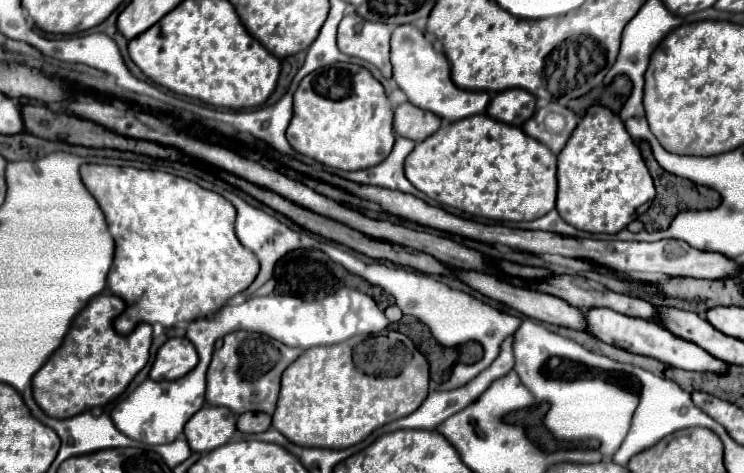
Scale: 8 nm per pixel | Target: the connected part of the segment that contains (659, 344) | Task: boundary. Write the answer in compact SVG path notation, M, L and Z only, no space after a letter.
M592 308L586 312L588 324L590 324L590 334L596 336L598 340L624 348L628 352L634 354L642 354L642 356L650 356L660 360L662 364L674 366L674 368L682 368L688 372L714 372L724 376L728 372L728 364L724 360L714 358L712 354L708 354L706 350L702 350L700 346L696 346L694 342L688 342L680 336L674 336L670 330L666 330L664 326L652 322L652 320L640 320L640 318L630 318L618 312L610 312L608 308Z

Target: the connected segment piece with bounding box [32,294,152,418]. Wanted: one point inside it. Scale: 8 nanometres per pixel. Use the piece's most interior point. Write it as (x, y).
(93, 365)

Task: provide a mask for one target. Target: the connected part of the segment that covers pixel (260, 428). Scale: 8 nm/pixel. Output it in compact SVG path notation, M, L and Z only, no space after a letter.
M246 412L238 418L238 430L244 434L258 434L266 432L272 424L272 418L262 412Z

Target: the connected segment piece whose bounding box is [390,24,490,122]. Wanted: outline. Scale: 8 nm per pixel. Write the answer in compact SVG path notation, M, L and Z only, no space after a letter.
M412 24L398 26L392 32L390 48L392 48L390 62L394 66L394 80L406 92L408 100L414 106L428 110L428 112L434 112L436 116L440 116L448 122L456 122L456 120L486 112L486 108L490 104L490 94L488 92L470 92L470 90L458 88L450 80L448 58L444 54L436 52L434 46L424 38L424 34L418 28L414 28Z

